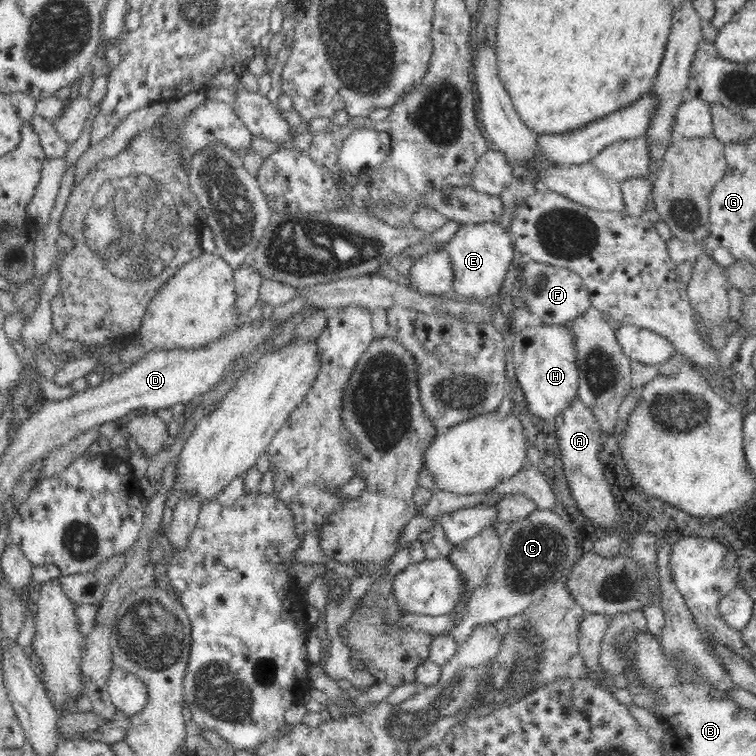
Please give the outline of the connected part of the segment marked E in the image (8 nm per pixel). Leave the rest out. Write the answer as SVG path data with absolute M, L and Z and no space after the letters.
M499 221L463 223L445 246L453 268L454 290L461 297L476 299L496 298L500 294L508 266L512 262L514 242L510 230L505 230Z

